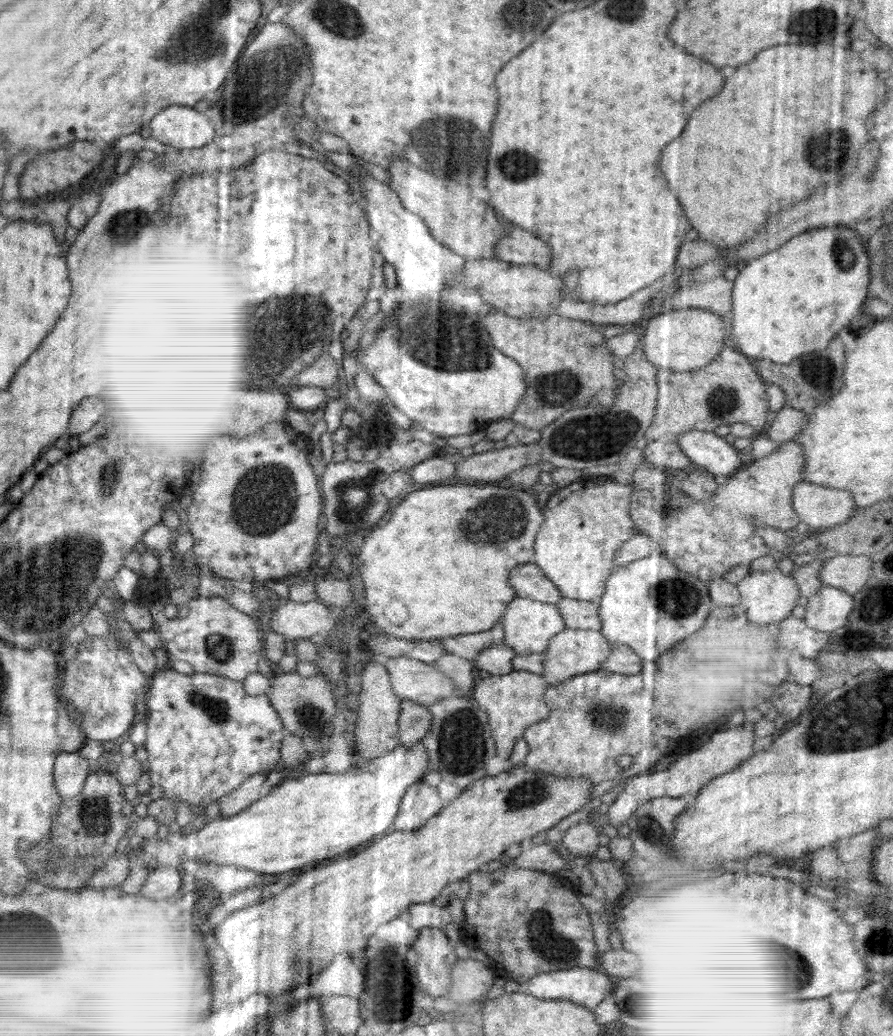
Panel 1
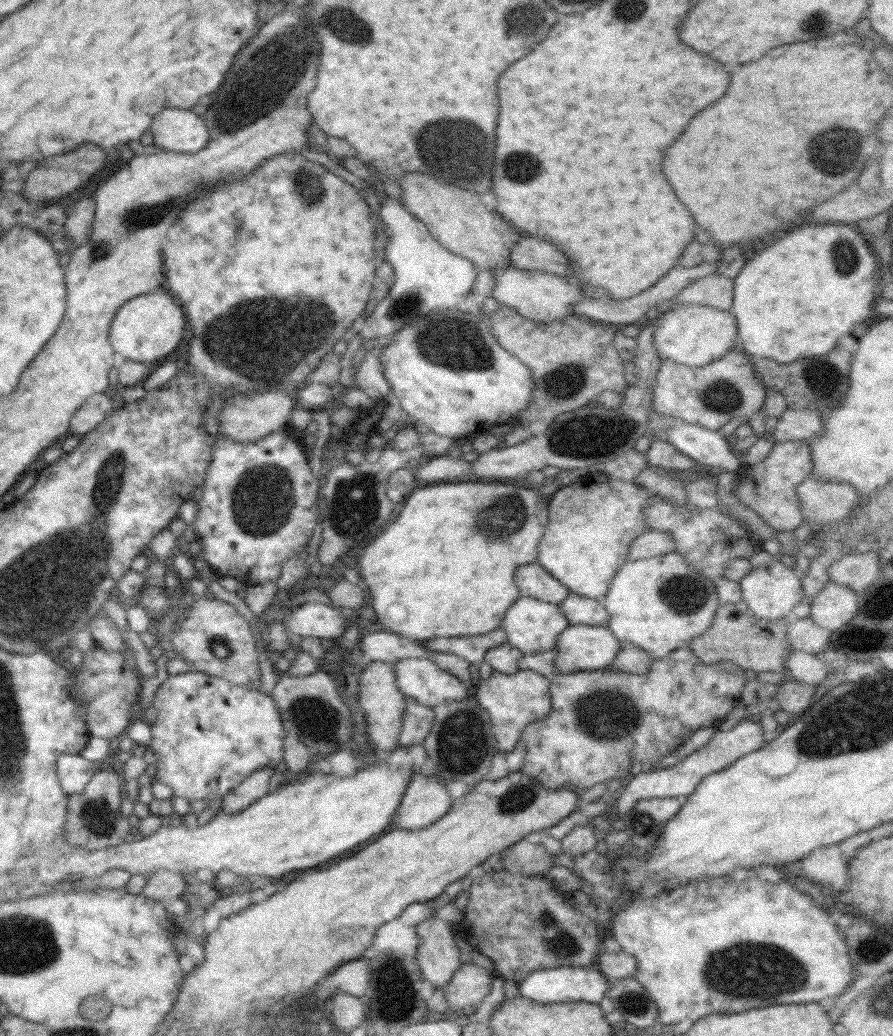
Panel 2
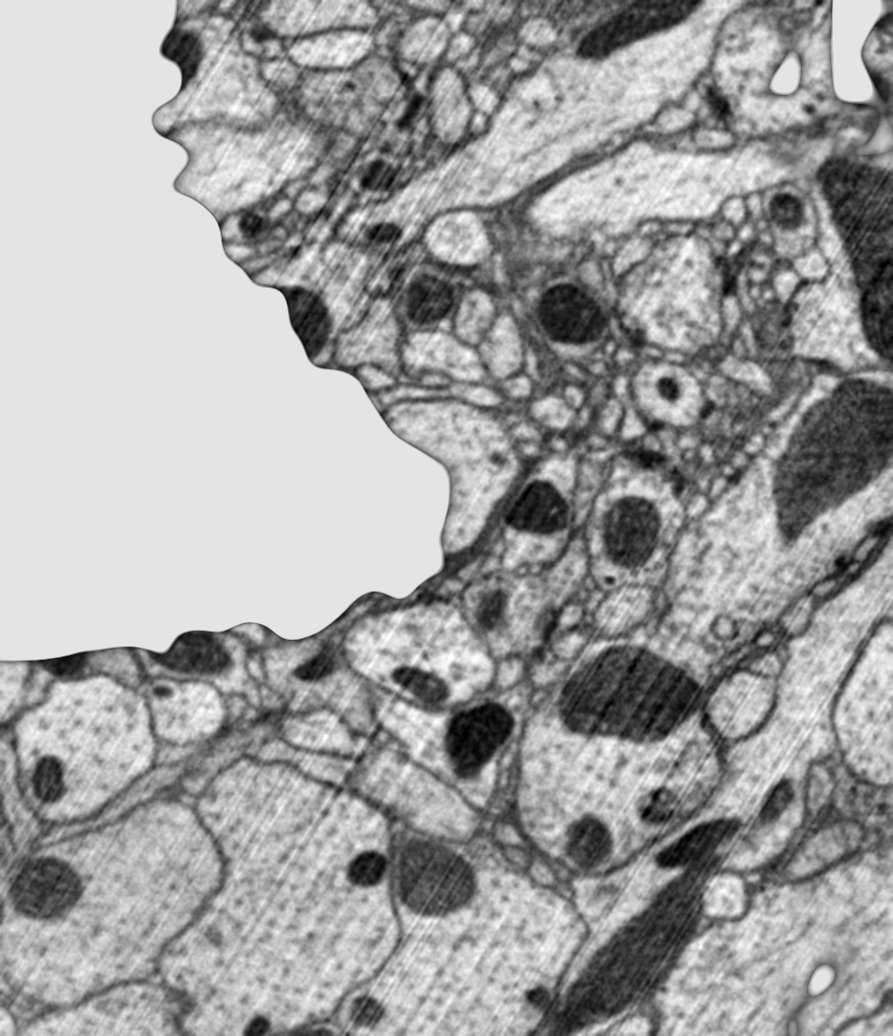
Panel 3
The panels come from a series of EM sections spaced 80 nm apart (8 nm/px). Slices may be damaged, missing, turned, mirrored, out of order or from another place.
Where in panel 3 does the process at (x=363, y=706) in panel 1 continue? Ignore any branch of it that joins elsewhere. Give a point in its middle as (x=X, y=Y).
(x=501, y=349)

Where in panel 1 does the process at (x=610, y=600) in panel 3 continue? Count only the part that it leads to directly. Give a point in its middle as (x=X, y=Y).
(x=238, y=413)

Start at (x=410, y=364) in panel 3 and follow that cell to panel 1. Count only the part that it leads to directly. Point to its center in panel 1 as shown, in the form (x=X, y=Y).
(x=421, y=683)

